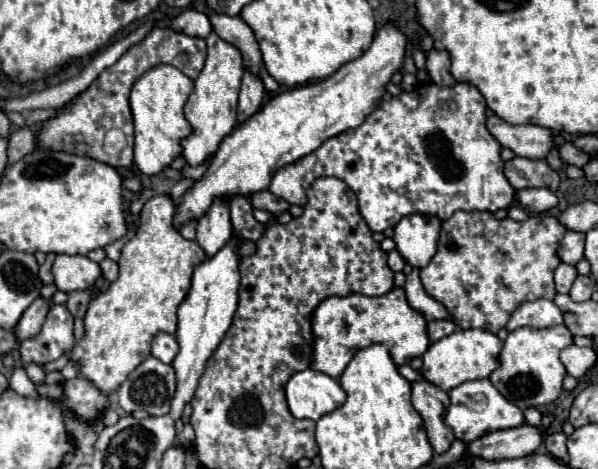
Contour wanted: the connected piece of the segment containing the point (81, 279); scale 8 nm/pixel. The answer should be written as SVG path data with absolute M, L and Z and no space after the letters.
M57 254L53 262L55 286L63 292L87 290L99 276L101 276L99 264L81 254L75 254L75 256Z

